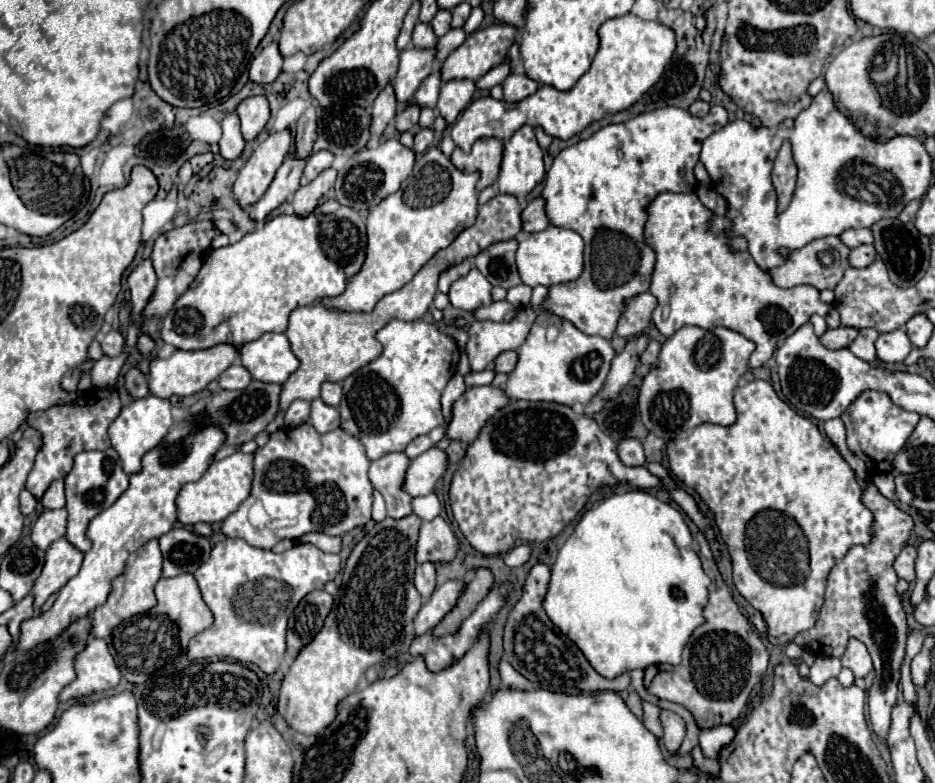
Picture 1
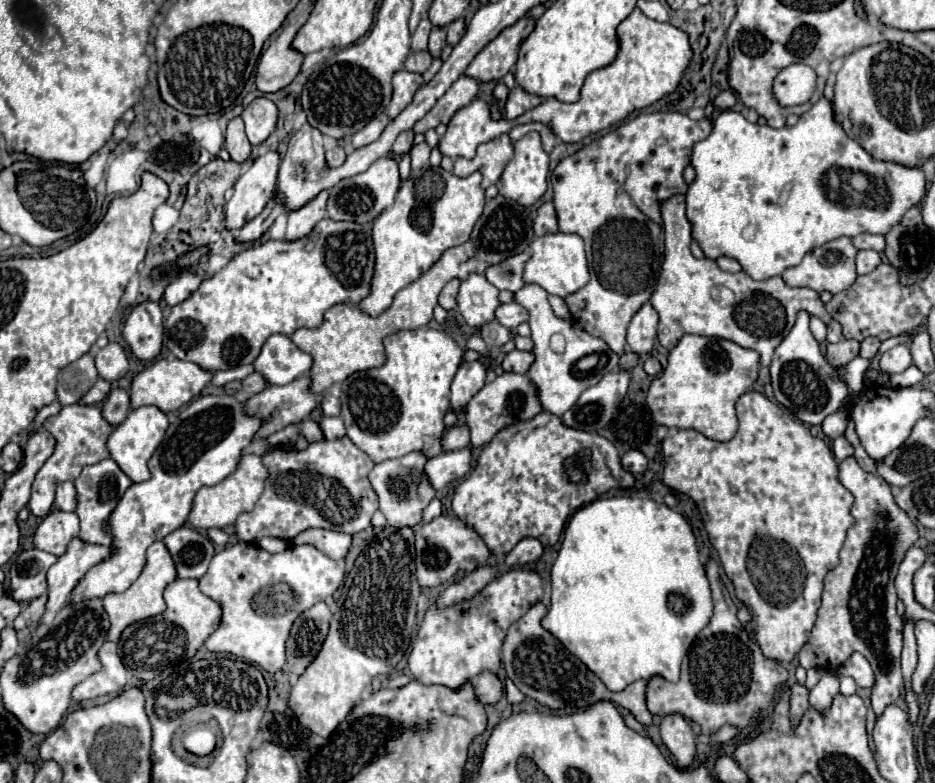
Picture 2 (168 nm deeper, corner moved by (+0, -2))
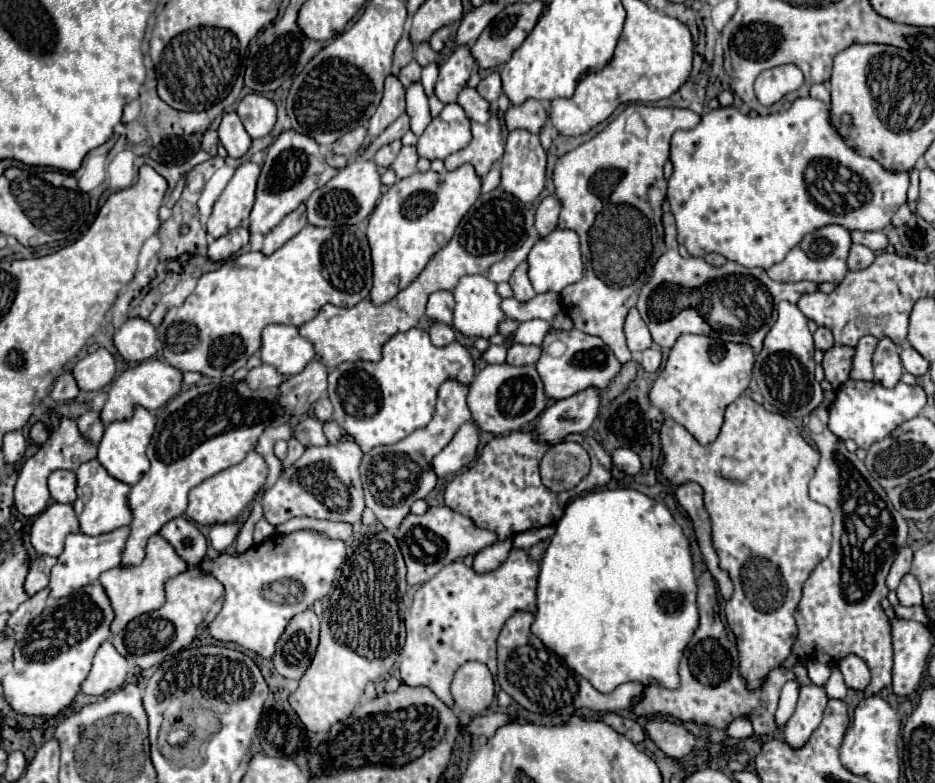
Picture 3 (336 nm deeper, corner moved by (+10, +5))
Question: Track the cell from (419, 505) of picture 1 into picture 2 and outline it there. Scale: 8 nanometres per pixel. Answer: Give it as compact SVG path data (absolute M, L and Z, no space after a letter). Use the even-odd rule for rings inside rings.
M434 498L434 500L424 508L424 512L422 512L422 522L420 522L420 524L432 522L436 516L440 516L440 512L442 512L442 504L440 504L438 498Z

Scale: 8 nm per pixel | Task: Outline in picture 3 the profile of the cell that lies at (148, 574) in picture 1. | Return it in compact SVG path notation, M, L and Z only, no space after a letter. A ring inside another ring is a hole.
M160 535L150 537L148 545L146 545L146 559L140 565L130 565L130 567L114 567L106 573L102 573L100 583L106 589L106 595L110 597L110 603L114 605L114 633L120 633L132 619L136 619L138 615L150 613L154 609L160 609L166 601L164 595L164 583L170 577L176 577L180 573L184 573L188 569L186 561L174 551L174 547Z

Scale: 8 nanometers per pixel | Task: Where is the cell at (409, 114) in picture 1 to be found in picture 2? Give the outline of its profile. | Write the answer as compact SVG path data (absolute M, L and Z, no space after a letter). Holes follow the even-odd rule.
M404 130L404 132L400 132L400 136L396 138L396 142L394 142L394 146L392 146L392 152L394 152L396 156L402 156L402 154L410 152L410 148L412 148L412 140L414 140L414 132L412 132L412 130Z

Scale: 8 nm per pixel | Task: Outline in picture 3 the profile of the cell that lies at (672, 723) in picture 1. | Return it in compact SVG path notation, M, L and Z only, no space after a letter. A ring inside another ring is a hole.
M652 719L646 727L650 739L668 755L674 759L684 759L696 743L696 737L686 731L680 723L670 723L666 719Z

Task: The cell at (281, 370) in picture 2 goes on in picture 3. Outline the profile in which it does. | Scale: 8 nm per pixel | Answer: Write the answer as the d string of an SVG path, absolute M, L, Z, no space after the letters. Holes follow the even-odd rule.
M268 325L262 331L262 363L274 365L284 375L298 375L314 357L314 345L300 337L294 325Z

